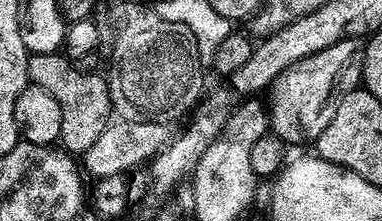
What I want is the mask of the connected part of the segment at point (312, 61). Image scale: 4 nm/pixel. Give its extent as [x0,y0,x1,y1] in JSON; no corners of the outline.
[265,38,361,147]

